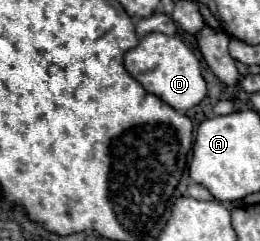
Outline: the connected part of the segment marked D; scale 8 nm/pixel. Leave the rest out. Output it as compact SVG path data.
M164 33L146 35L144 39L140 39L138 47L130 49L124 55L124 65L128 73L134 79L138 79L138 83L142 83L142 87L148 93L160 97L176 111L188 111L206 97L206 81L200 71L200 61L176 35L174 37L168 37Z

